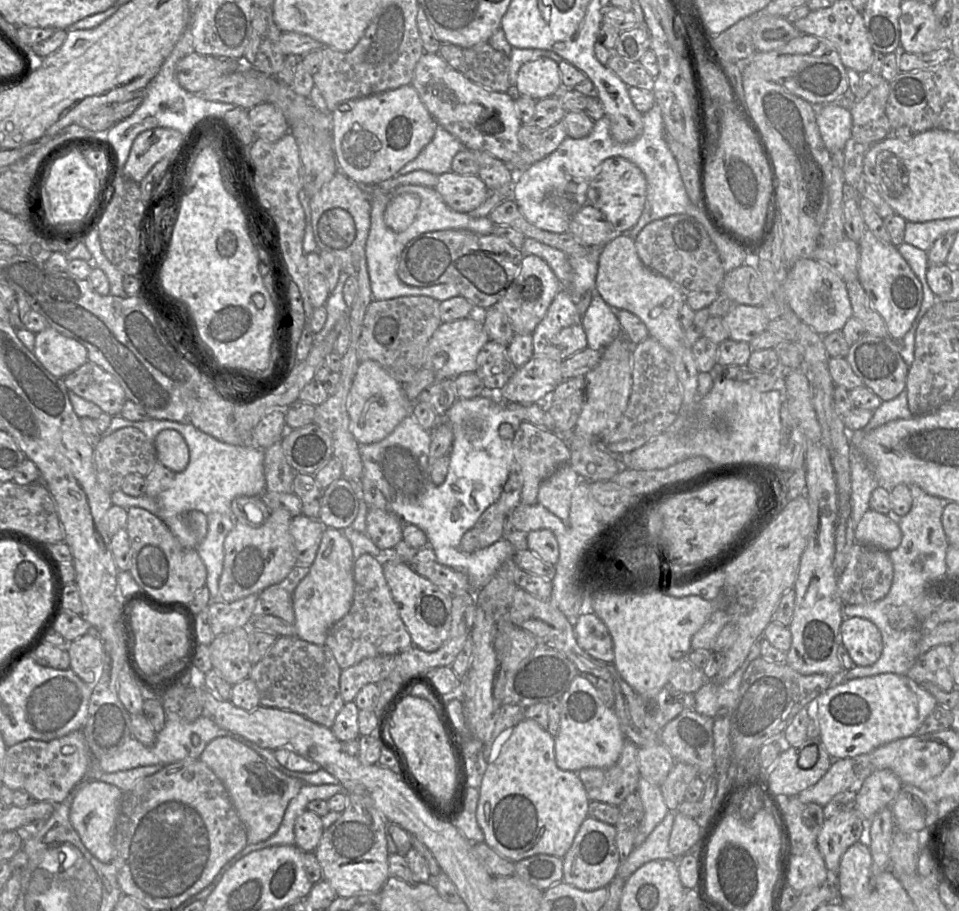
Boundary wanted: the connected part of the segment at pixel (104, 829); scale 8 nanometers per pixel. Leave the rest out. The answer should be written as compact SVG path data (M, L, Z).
M99 780L81 782L73 790L69 819L86 849L103 863L111 863L115 857L114 837L123 791Z

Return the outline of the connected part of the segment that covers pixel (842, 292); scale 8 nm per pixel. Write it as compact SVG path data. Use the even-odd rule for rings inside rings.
M800 259L790 265L784 291L790 310L822 336L841 331L853 316L845 281L818 260Z

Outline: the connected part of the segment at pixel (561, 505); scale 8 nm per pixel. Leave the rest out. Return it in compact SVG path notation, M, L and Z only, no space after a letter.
M562 465L540 485L537 503L567 521L573 491L583 479L569 466Z

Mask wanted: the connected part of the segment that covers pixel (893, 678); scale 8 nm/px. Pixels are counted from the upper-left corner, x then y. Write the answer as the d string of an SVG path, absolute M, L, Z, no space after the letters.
M883 673L835 685L819 695L806 709L818 726L819 739L830 756L844 759L915 735L937 706L935 697L907 675Z

